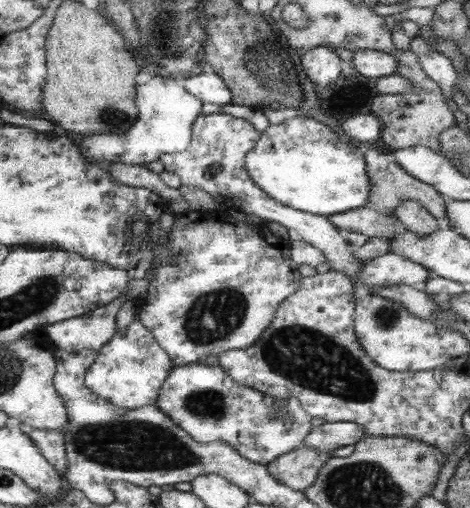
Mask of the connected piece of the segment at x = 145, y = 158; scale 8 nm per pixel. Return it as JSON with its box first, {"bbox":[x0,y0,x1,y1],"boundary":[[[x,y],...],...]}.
{"bbox":[80,74,203,165],"boundary":[[[173,74],[170,77],[153,76],[143,85],[137,85],[136,104],[139,106],[139,121],[124,135],[100,133],[80,140],[80,149],[84,158],[94,165],[102,161],[122,163],[126,165],[148,165],[159,161],[162,155],[168,153],[183,153],[190,148],[194,139],[194,126],[198,117],[202,115],[203,102],[189,93],[182,79]]]}

